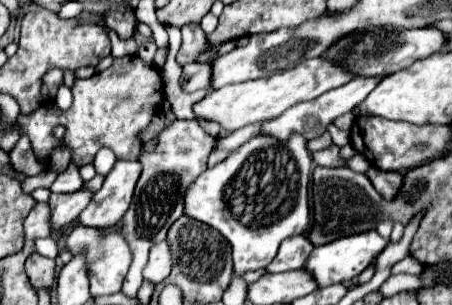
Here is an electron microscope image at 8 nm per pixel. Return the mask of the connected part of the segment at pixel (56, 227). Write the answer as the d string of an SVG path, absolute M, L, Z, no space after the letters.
M81 189L77 193L65 193L65 195L55 195L51 193L49 207L51 207L51 229L55 233L65 231L71 223L79 219L79 213L89 205L93 193Z

